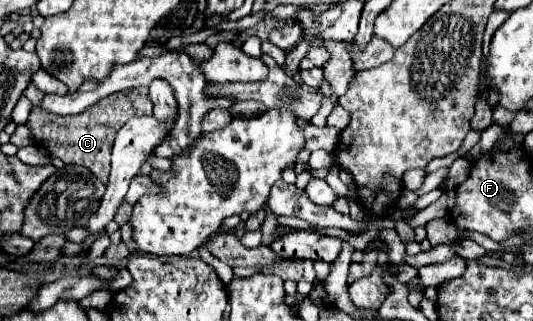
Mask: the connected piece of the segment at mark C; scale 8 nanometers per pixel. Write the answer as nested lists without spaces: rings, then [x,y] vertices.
[[[141,87],[141,89],[117,91],[109,97],[103,97],[93,107],[89,107],[77,115],[55,115],[55,113],[45,111],[43,107],[33,107],[27,127],[31,129],[37,145],[47,149],[51,157],[59,157],[65,163],[83,165],[101,183],[107,185],[109,169],[111,169],[111,149],[113,149],[113,141],[115,141],[119,127],[123,127],[125,121],[131,117],[151,115],[151,113],[153,113],[151,97],[149,97],[147,89]]]

